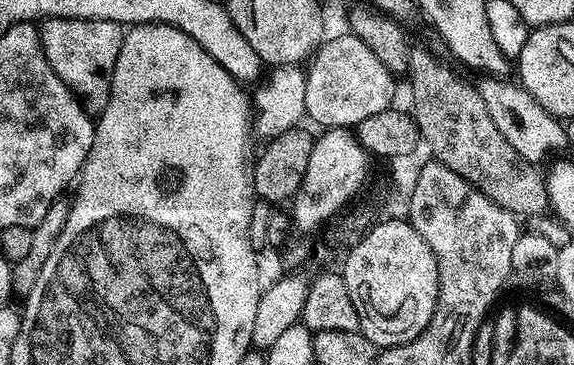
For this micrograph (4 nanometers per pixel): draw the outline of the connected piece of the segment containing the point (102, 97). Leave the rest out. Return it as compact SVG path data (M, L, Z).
M47 19L40 24L39 30L43 53L47 57L51 69L55 69L55 73L59 73L61 80L75 92L90 115L100 116L101 110L111 97L111 77L115 73L115 61L119 61L123 34L122 24L98 19Z

